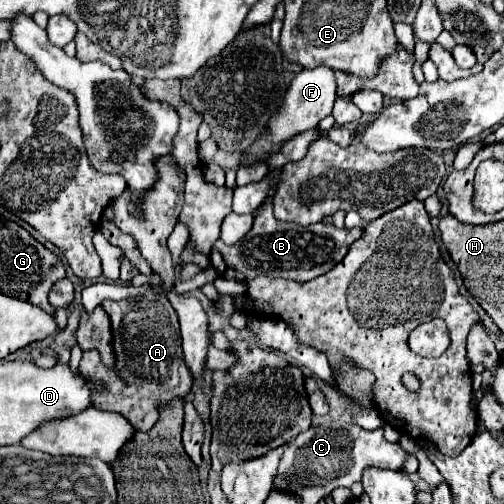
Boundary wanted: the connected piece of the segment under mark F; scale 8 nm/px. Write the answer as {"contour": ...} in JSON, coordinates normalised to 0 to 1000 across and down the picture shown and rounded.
{"contour":[[[631,131],[631,135],[599,135],[583,159],[575,163],[567,190],[563,190],[563,206],[556,210],[556,222],[548,222],[548,230],[540,230],[540,238],[532,238],[532,254],[524,254],[524,262],[516,266],[512,278],[500,282],[500,290],[488,298],[484,313],[456,337],[448,339],[448,369],[452,373],[468,373],[468,345],[476,329],[496,329],[504,321],[528,317],[540,302],[552,302],[560,294],[563,282],[579,278],[583,270],[591,270],[595,262],[607,262],[615,254],[627,254],[631,242],[647,230],[655,230],[659,210],[667,198],[667,159],[663,159],[663,139],[651,131]]]}

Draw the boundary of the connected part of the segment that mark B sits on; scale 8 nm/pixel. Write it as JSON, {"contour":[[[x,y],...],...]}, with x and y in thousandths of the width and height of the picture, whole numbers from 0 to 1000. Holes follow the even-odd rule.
{"contour":[[[524,401],[516,421],[504,429],[500,456],[464,488],[444,488],[440,480],[429,480],[417,504],[417,520],[440,552],[456,556],[492,560],[508,548],[548,548],[587,560],[611,560],[655,540],[687,508],[698,480],[706,480],[714,468],[714,452],[671,456],[639,440],[615,448],[556,440],[540,425],[540,401]],[[429,508],[440,508],[440,516],[429,516]]]}

